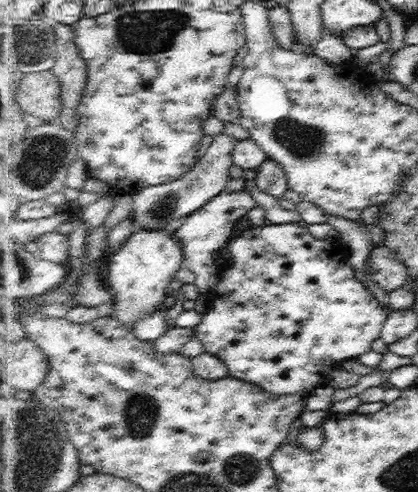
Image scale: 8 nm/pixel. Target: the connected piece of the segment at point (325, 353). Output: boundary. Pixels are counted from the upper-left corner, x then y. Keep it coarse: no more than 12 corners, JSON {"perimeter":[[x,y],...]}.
{"perimeter":[[343,238],[231,240],[196,326],[229,374],[313,394],[392,310]]}

